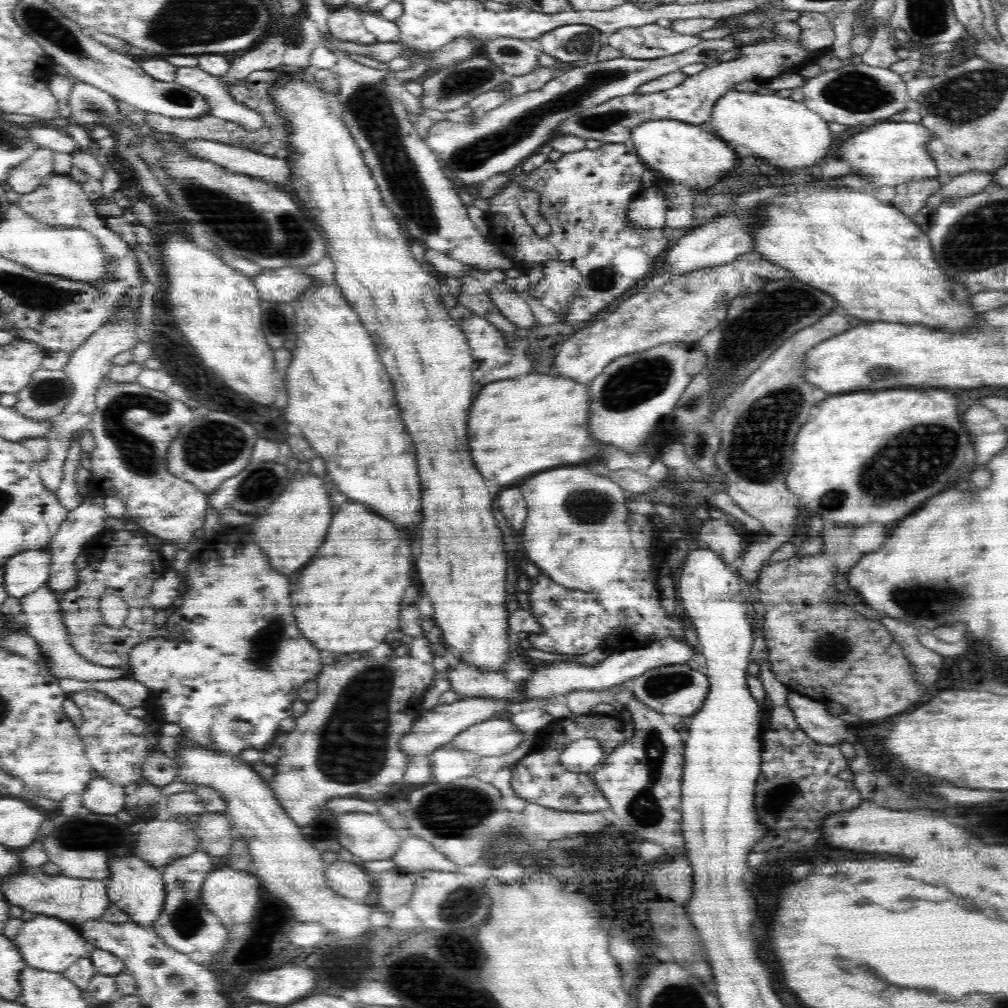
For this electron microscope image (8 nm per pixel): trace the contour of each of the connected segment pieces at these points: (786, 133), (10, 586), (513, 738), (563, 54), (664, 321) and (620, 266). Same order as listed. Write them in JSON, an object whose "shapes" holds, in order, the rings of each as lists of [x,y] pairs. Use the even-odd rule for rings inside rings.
{"shapes":[[[[726,91],[715,103],[710,117],[714,134],[733,144],[746,146],[752,154],[766,158],[780,168],[804,168],[826,157],[834,140],[828,121],[808,108],[803,101],[790,100],[764,92]]],[[[26,549],[10,556],[5,564],[4,586],[10,596],[21,599],[50,580],[52,557],[47,549]]],[[[505,716],[474,724],[457,734],[451,742],[462,750],[484,758],[509,754],[523,743],[524,737],[525,734]]],[[[564,24],[539,37],[544,53],[562,63],[594,60],[601,49],[600,31],[586,24]]],[[[741,253],[729,264],[676,274],[664,281],[662,287],[650,294],[637,294],[626,298],[607,319],[594,321],[590,326],[574,333],[563,342],[554,358],[551,371],[554,375],[574,377],[588,385],[600,376],[610,361],[625,353],[640,352],[660,344],[701,342],[724,318],[736,299],[746,299],[760,292],[774,280],[785,280],[792,275],[787,269],[766,259],[763,253]]],[[[604,143],[601,147],[590,150],[582,148],[578,152],[564,153],[556,161],[546,161],[542,166],[536,168],[533,171],[524,173],[519,179],[514,178],[509,181],[506,186],[501,189],[498,194],[494,195],[492,198],[488,199],[489,210],[486,212],[489,221],[490,235],[495,247],[499,249],[500,252],[504,253],[514,265],[530,279],[532,285],[536,285],[538,281],[544,278],[544,268],[547,267],[548,263],[552,261],[560,261],[561,263],[568,263],[571,266],[574,266],[579,270],[581,276],[583,277],[581,281],[581,288],[577,294],[575,303],[571,306],[571,312],[568,313],[568,323],[572,325],[579,322],[584,322],[590,320],[594,314],[598,314],[600,310],[606,310],[606,306],[610,306],[610,302],[614,302],[614,298],[622,296],[630,286],[634,286],[638,280],[642,280],[644,276],[648,276],[648,268],[654,266],[654,260],[660,256],[660,252],[664,252],[668,248],[668,240],[662,236],[662,238],[650,238],[650,230],[638,230],[638,234],[634,232],[634,228],[628,226],[626,222],[626,215],[628,215],[628,210],[631,202],[639,195],[641,190],[644,188],[642,185],[642,176],[644,176],[644,162],[637,155],[633,148],[630,147],[627,143]],[[520,192],[537,192],[540,199],[540,211],[544,214],[547,219],[547,223],[550,225],[550,234],[548,236],[539,236],[535,233],[535,229],[532,228],[527,222],[526,219],[522,218],[520,215],[519,204],[518,204],[518,194]]]]}

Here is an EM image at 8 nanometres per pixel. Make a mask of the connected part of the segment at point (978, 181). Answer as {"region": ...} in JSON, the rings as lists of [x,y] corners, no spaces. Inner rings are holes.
{"region":[[[970,170],[950,178],[948,184],[942,185],[938,192],[945,200],[948,198],[966,198],[970,194],[982,192],[988,185],[992,185],[994,172],[977,172]]]}

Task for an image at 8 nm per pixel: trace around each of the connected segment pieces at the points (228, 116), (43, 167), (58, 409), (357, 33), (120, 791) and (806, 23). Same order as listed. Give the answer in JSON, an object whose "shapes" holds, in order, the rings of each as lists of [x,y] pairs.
{"shapes":[[[[197,67],[177,68],[175,80],[186,88],[202,93],[210,103],[212,116],[235,122],[248,132],[256,132],[264,126],[264,119],[258,113],[232,99],[230,86],[224,86],[220,77],[211,76]]],[[[49,148],[36,149],[28,160],[10,172],[4,181],[6,188],[10,188],[14,196],[34,192],[40,182],[52,173],[54,153]]],[[[40,367],[28,386],[16,393],[18,402],[15,408],[27,418],[52,420],[64,411],[72,391],[63,370]]],[[[354,6],[330,10],[327,26],[330,32],[343,40],[362,41],[364,44],[376,42],[376,37],[362,23],[360,9]]],[[[96,777],[82,792],[82,802],[92,813],[116,814],[125,810],[126,792],[121,785],[103,777]]],[[[801,11],[796,23],[802,27],[800,45],[808,51],[830,49],[835,35],[833,24],[830,22],[831,14]]]]}

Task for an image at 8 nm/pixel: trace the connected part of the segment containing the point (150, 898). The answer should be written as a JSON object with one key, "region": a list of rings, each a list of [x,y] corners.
{"region":[[[119,854],[110,860],[108,866],[107,894],[111,904],[129,914],[129,921],[138,925],[152,927],[153,920],[161,912],[161,904],[165,898],[165,884],[157,867],[132,854]]]}

